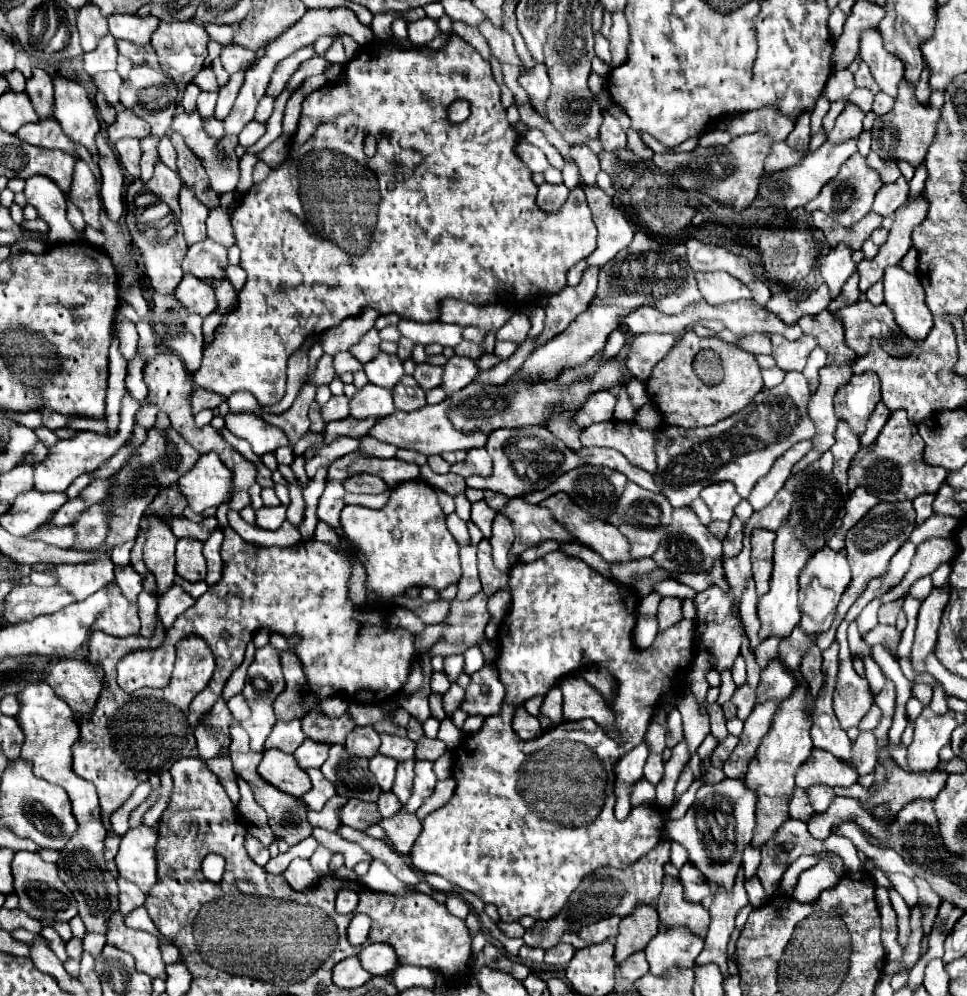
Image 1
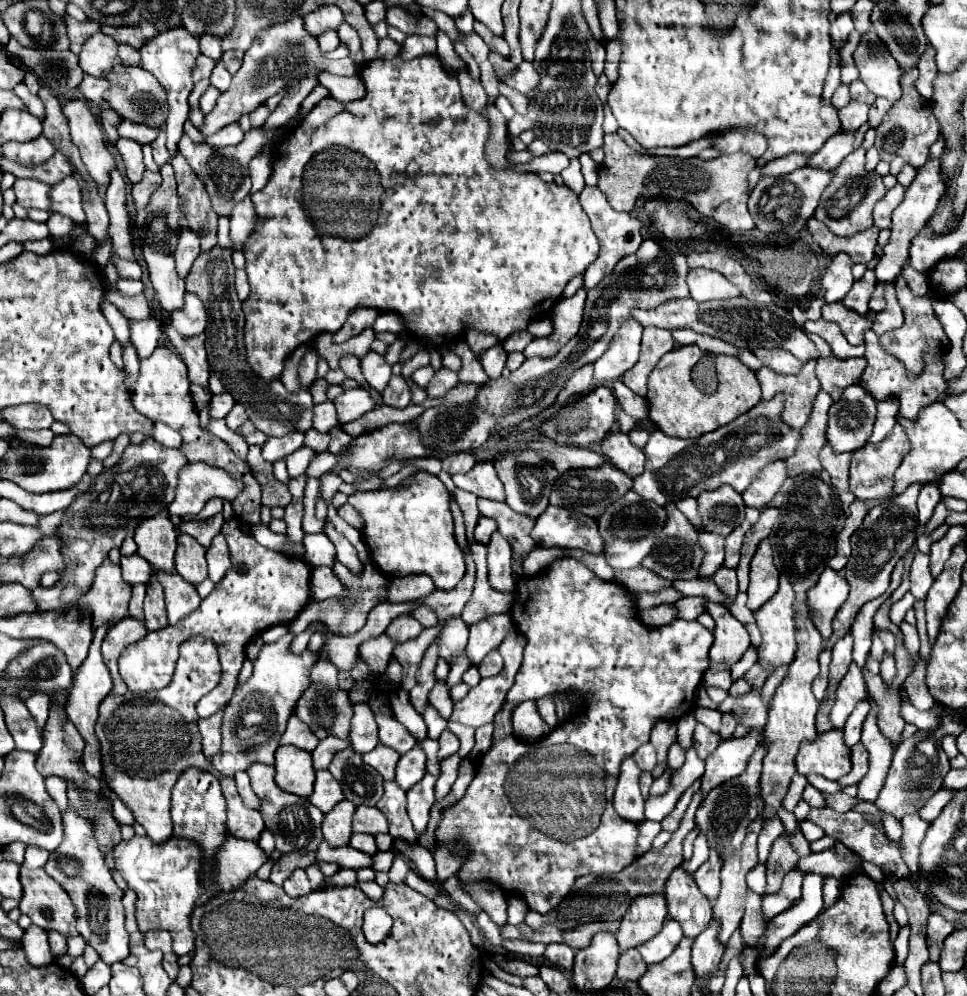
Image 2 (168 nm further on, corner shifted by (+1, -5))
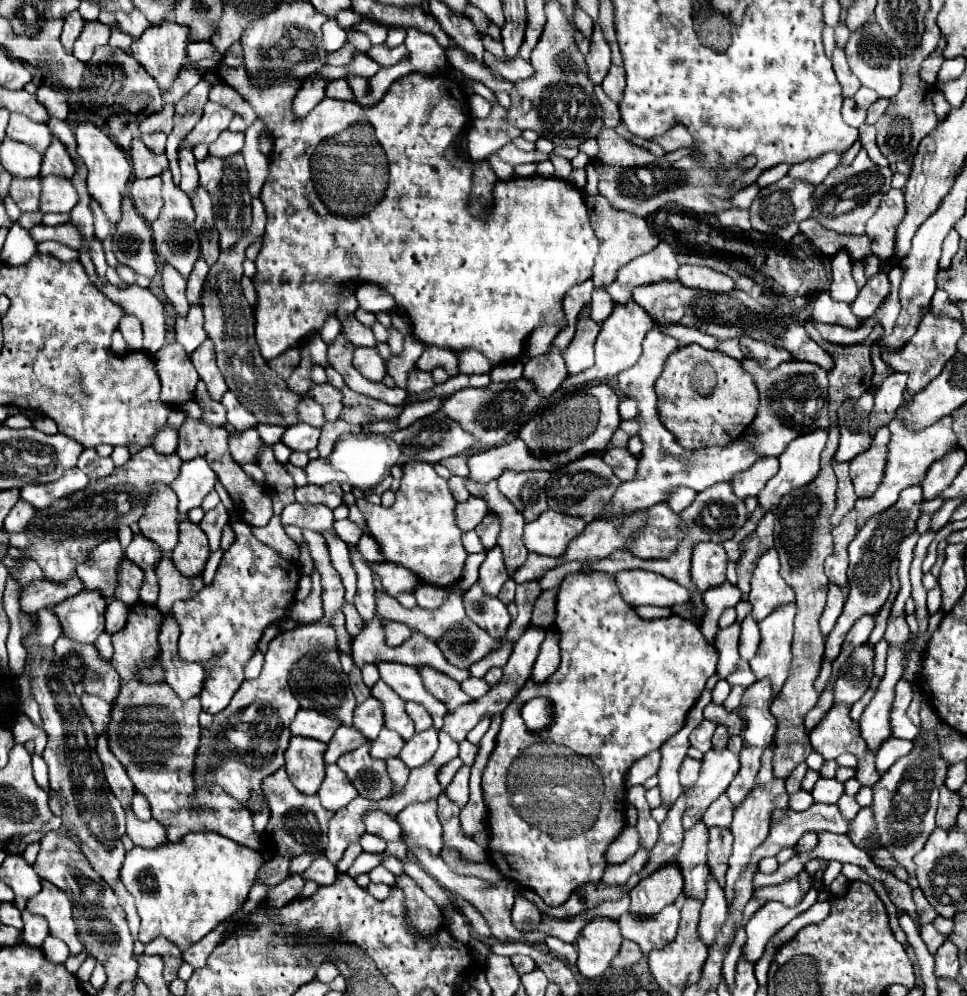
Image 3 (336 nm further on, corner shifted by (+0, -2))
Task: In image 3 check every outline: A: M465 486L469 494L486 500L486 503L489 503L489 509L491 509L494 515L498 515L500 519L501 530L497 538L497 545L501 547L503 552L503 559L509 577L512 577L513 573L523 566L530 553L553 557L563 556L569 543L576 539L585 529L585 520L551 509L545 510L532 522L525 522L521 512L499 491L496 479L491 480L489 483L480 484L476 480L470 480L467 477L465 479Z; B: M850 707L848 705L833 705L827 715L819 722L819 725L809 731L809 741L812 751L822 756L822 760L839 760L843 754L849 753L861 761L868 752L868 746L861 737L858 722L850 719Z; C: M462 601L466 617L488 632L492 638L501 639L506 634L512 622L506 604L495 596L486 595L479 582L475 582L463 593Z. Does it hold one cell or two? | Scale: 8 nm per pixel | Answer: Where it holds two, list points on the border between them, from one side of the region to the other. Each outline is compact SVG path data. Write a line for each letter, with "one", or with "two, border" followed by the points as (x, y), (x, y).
A: two, border (526, 522), (523, 527), (522, 540), (529, 553)
B: one
C: one

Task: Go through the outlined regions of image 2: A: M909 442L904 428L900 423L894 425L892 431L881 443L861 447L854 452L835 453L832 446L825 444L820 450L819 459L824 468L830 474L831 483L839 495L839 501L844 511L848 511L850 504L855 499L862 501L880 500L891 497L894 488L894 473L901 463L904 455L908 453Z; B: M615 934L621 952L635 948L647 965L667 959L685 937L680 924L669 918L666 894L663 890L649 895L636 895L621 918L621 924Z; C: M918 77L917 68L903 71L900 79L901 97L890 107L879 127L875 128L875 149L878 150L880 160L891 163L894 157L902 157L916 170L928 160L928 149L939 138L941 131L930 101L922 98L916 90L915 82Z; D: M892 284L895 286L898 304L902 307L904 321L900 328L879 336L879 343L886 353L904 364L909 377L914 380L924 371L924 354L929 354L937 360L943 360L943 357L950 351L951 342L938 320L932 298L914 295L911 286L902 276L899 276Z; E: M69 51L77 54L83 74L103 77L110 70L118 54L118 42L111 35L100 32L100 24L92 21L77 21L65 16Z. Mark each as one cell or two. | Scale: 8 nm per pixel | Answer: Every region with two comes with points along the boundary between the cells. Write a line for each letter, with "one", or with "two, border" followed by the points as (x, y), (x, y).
A: two, border (851, 454), (848, 470), (848, 489), (857, 498)
B: two, border (668, 917), (658, 932), (634, 947)
C: one
D: one
E: two, border (98, 29), (82, 44), (79, 54)

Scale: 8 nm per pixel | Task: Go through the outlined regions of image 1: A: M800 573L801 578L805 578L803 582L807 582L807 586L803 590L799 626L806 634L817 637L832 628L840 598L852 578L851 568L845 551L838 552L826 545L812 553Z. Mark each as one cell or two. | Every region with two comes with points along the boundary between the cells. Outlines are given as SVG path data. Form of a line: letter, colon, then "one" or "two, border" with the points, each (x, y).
A: one

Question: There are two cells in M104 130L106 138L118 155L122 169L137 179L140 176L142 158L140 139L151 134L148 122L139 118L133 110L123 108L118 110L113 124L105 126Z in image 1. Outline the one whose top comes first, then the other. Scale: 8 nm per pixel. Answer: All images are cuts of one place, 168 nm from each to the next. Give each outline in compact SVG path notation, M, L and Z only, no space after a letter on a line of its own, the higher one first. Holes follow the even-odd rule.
M121 109L113 121L113 124L105 126L106 138L112 144L122 138L143 139L150 135L151 127L148 122L139 118L133 110Z
M122 138L120 141L115 142L113 147L122 169L137 179L140 176L140 160L142 158L140 139Z

